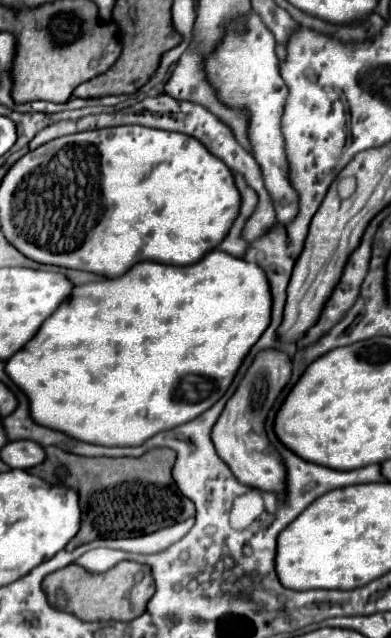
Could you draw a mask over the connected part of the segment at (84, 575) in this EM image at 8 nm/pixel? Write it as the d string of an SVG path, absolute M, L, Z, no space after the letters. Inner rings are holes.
M120 562L114 568L100 572L100 574L88 572L86 568L82 568L78 564L70 564L62 570L56 570L54 574L48 574L44 578L44 590L48 592L52 606L56 606L54 596L58 592L64 592L68 596L68 602L70 602L70 604L66 604L66 612L78 616L80 620L88 620L88 622L90 620L96 620L96 622L134 620L146 610L148 600L156 592L150 566L138 564L138 562Z

